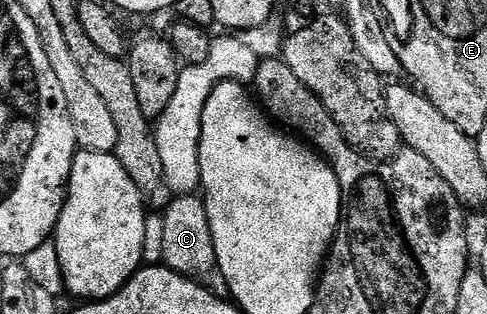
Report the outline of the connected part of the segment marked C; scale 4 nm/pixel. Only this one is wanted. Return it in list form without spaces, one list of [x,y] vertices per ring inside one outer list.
[[[174,195],[163,209],[163,254],[164,267],[198,281],[210,291],[221,294],[226,291],[225,279],[215,258],[215,242],[211,238],[211,228],[207,222],[204,199],[200,195]]]

